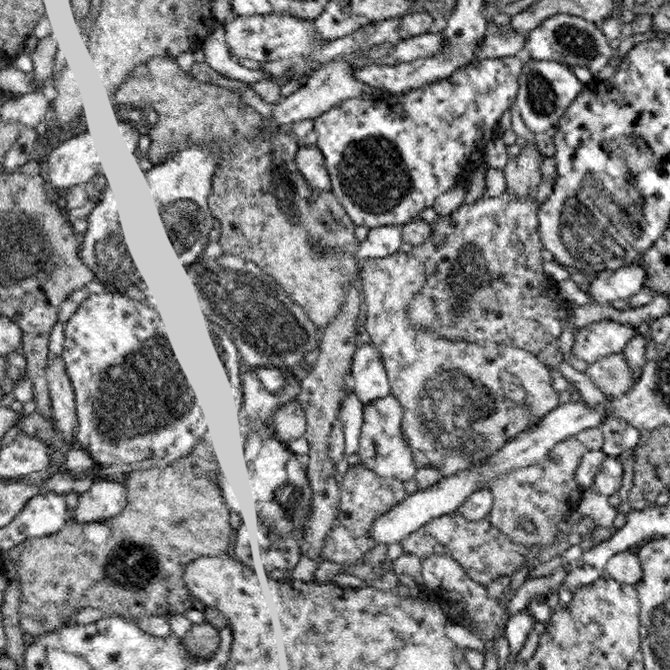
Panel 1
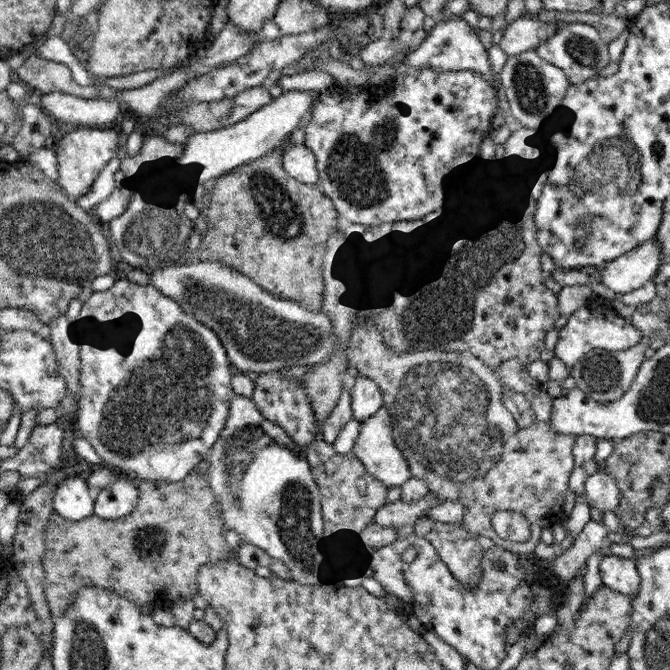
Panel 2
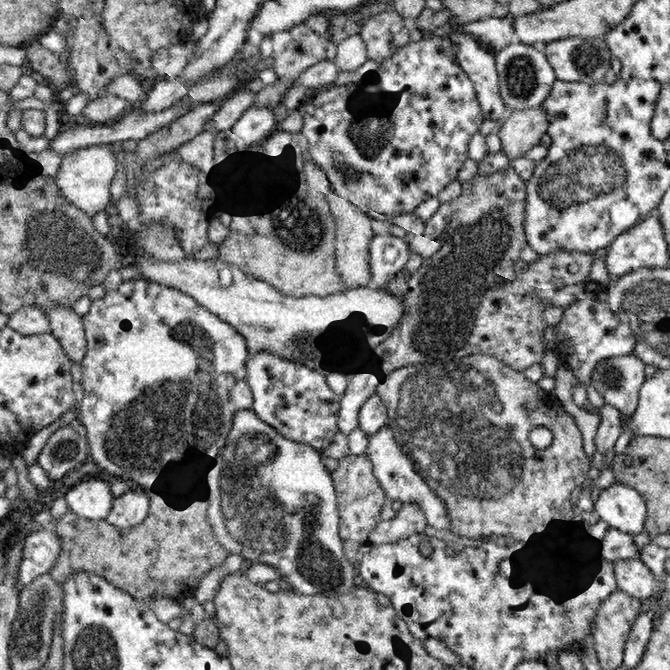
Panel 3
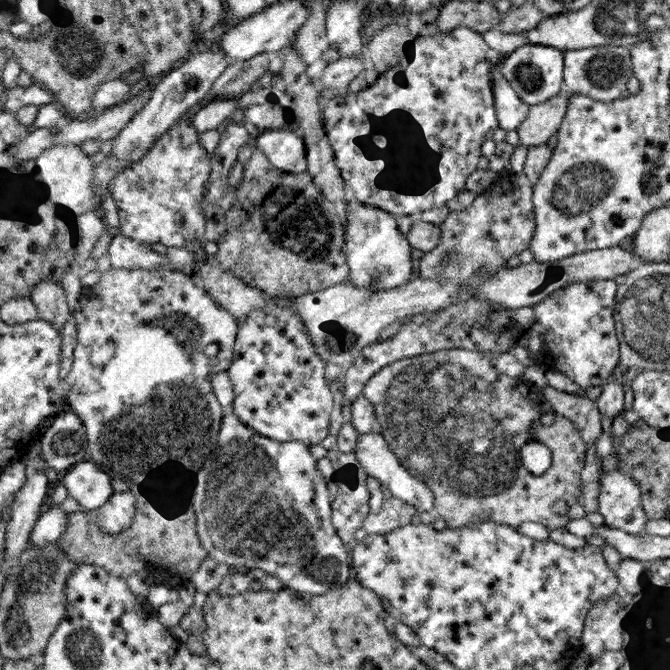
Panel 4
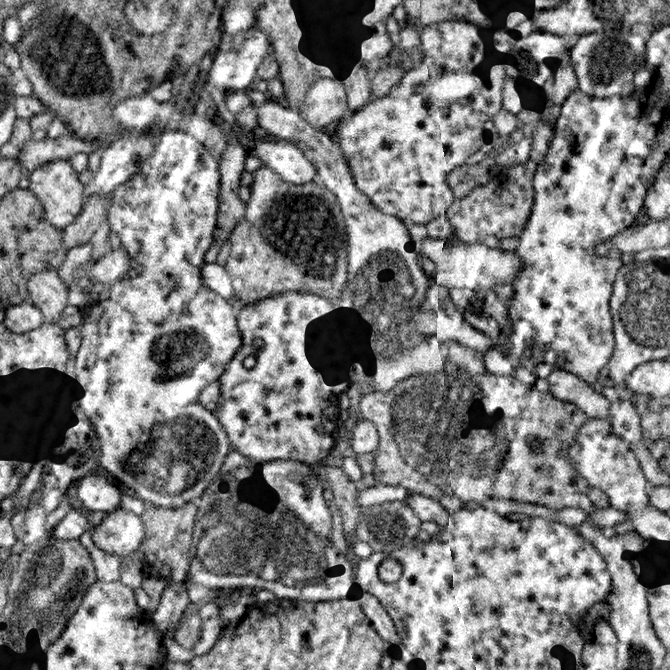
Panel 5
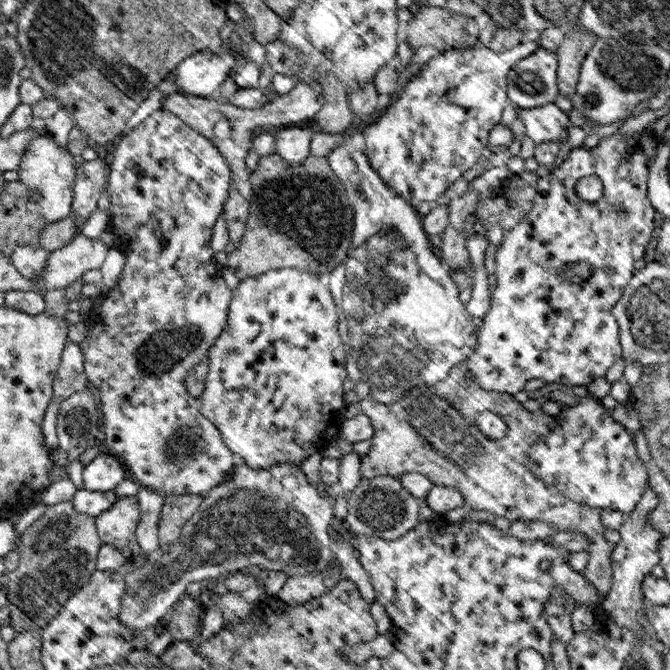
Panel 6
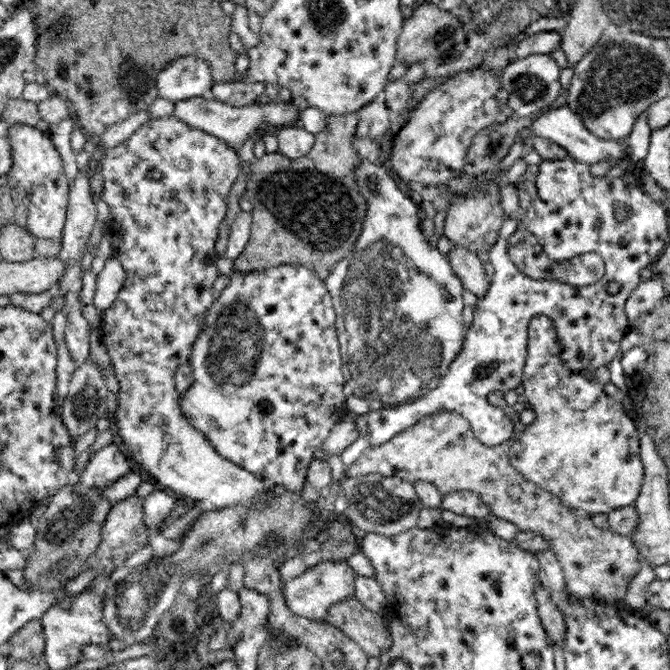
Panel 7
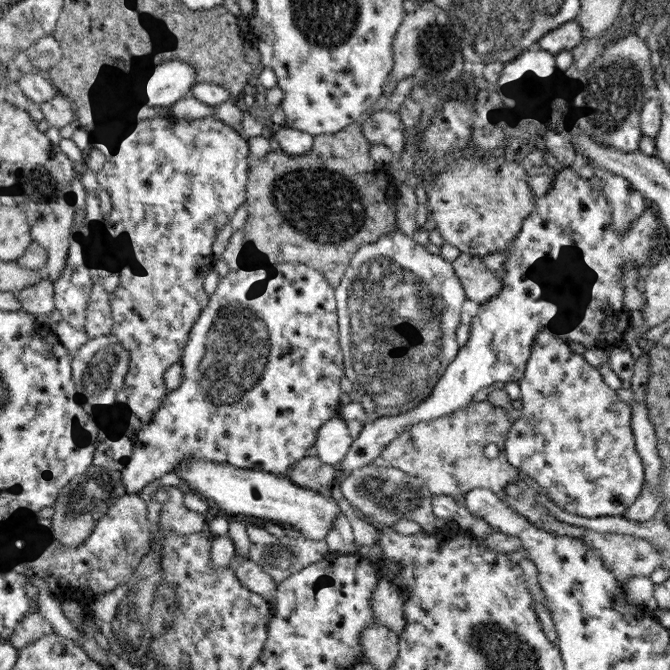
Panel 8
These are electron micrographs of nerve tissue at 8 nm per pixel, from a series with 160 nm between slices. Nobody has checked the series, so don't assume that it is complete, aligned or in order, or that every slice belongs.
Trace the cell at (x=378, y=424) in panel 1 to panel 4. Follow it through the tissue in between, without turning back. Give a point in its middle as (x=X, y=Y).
(x=372, y=452)

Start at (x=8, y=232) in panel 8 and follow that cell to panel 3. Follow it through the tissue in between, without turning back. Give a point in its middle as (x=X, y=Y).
(x=66, y=324)

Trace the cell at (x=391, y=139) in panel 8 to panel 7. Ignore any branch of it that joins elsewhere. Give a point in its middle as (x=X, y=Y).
(x=373, y=120)

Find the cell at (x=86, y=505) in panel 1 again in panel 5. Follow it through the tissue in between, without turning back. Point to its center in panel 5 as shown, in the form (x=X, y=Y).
(x=119, y=535)

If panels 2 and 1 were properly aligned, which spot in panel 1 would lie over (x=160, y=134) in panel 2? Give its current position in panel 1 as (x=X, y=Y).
(x=172, y=131)

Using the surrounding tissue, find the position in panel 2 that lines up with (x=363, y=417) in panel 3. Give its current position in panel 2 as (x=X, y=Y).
(x=354, y=412)

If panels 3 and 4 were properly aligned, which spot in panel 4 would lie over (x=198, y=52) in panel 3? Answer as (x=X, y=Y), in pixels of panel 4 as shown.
(x=207, y=57)

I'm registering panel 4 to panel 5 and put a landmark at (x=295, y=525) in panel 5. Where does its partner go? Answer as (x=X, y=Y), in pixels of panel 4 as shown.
(x=294, y=511)

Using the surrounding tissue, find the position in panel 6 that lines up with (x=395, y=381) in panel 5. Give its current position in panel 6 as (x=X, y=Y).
(x=394, y=367)

